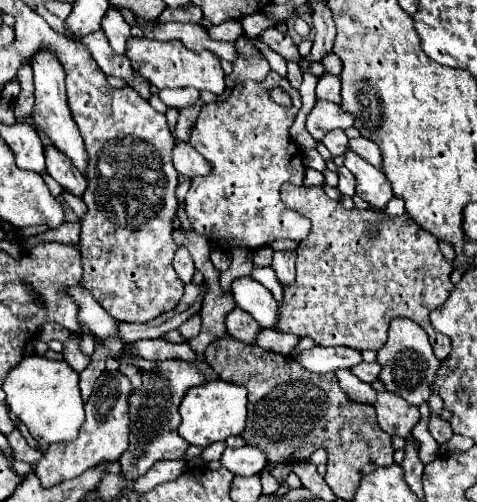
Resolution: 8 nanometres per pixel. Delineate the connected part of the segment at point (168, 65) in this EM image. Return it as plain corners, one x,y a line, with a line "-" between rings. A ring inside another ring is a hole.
128,39
128,51
126,57
132,61
132,67
136,71
142,73
142,77
146,77
152,85
156,85
158,89
170,87
170,89
178,89
178,87
194,87
198,91
212,91
214,95
222,95
226,89
226,75
222,71
220,59
216,59
216,55
212,55
210,51
188,51
188,47
184,47
184,43
180,43
180,39
172,39
172,41
152,41
152,39

